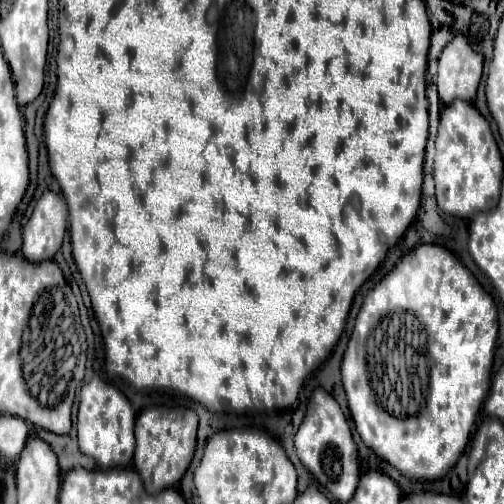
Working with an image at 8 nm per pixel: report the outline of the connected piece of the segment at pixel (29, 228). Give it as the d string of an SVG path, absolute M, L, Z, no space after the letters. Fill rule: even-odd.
M44 192L36 202L32 218L24 226L22 256L28 262L52 260L60 250L66 234L68 206L64 198L54 192Z

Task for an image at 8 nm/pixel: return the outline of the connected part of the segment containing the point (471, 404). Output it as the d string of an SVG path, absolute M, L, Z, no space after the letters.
M422 244L422 246L414 248L410 254L406 254L404 258L400 258L400 262L394 266L394 270L366 294L362 308L358 312L356 326L350 336L344 360L342 360L342 384L344 384L346 398L348 398L348 408L350 408L352 420L356 424L356 430L358 430L362 442L370 450L374 450L382 460L392 464L406 478L428 480L428 482L444 478L446 472L456 464L460 454L465 451L470 441L474 422L476 422L476 416L478 416L478 410L482 408L482 402L488 394L496 334L498 334L498 308L496 308L492 296L476 282L476 278L470 274L470 270L466 266L462 266L462 262L452 252L448 252L442 246Z

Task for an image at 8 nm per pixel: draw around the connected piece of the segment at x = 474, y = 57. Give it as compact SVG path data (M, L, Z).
M456 36L438 58L438 96L450 104L456 98L472 102L482 78L484 58L470 48L466 38Z

